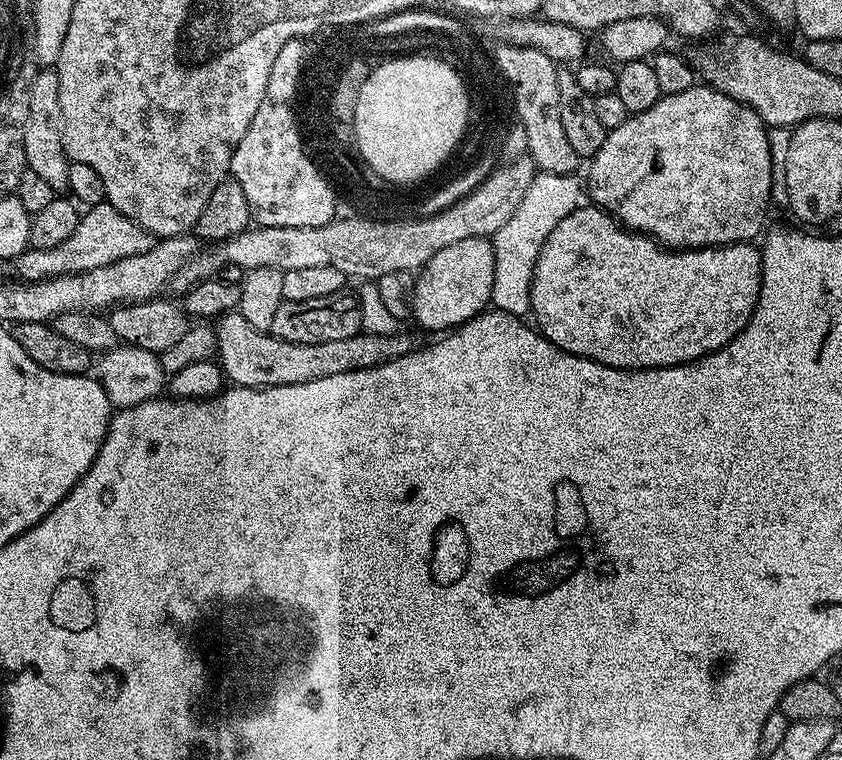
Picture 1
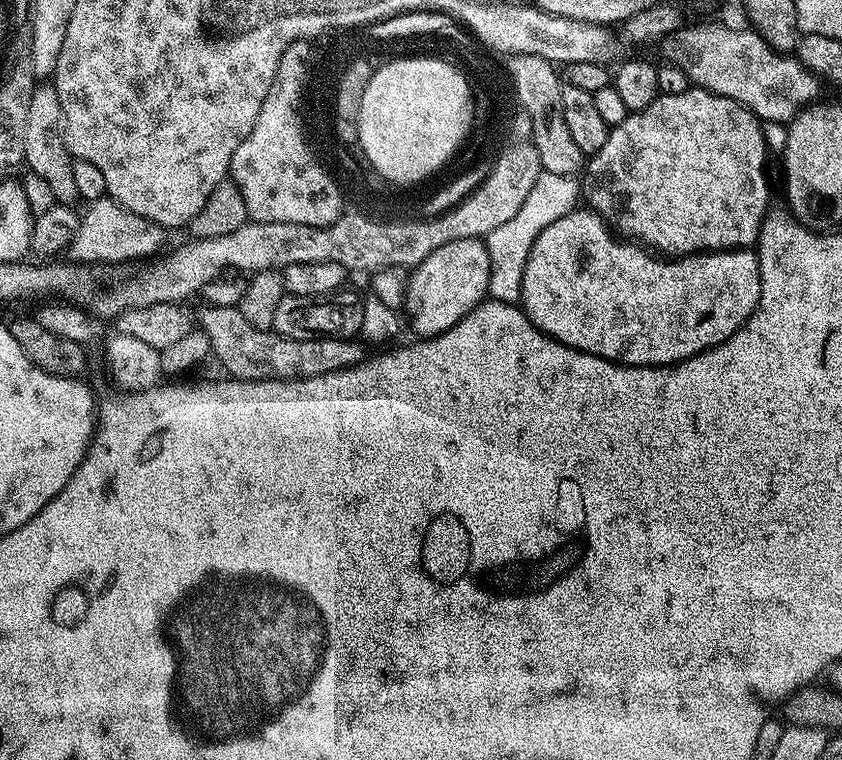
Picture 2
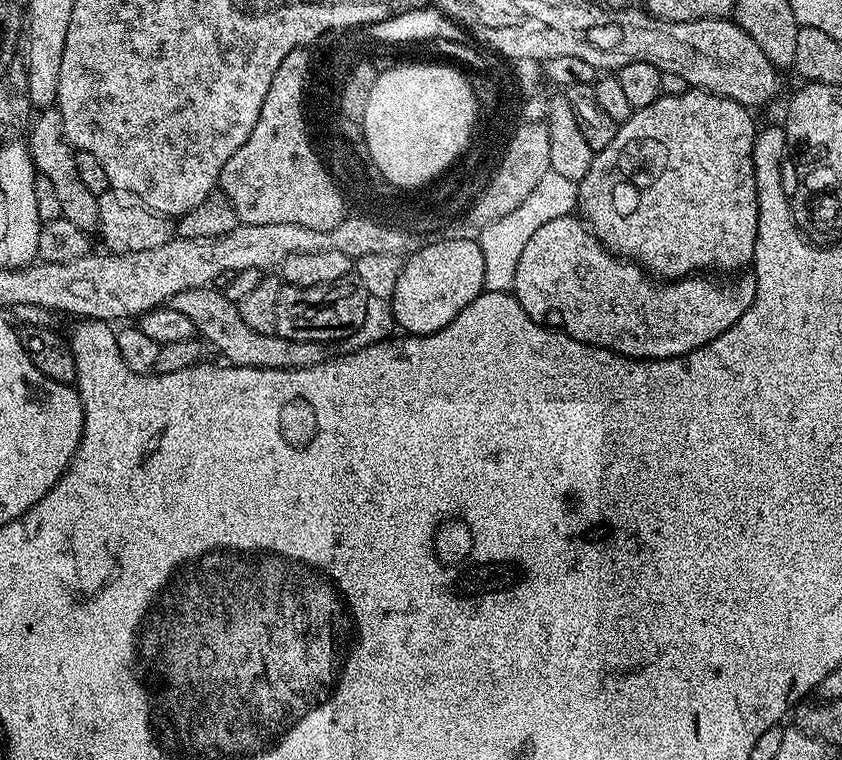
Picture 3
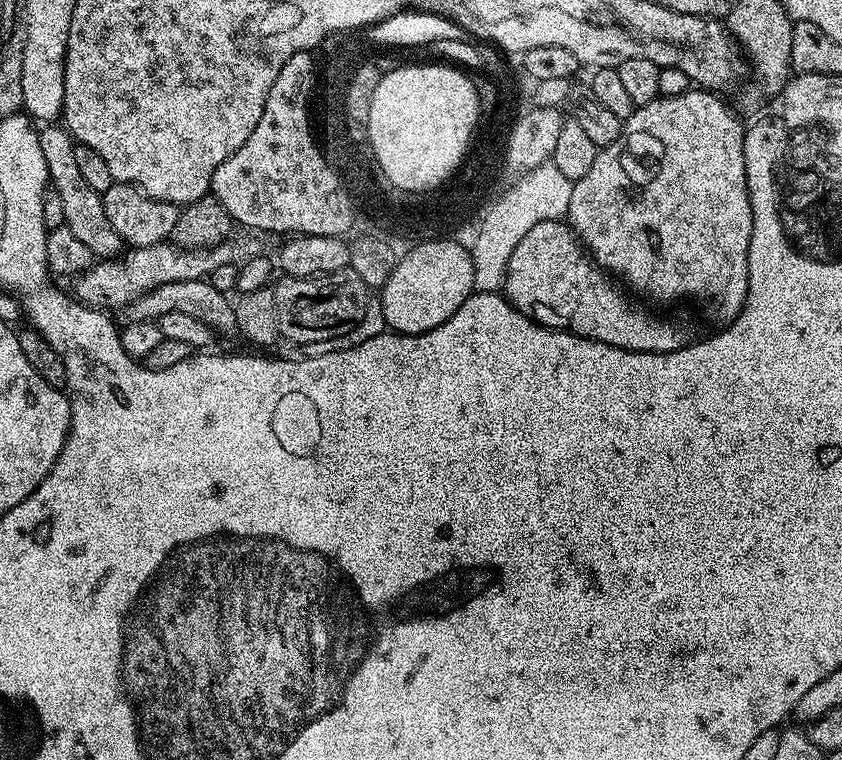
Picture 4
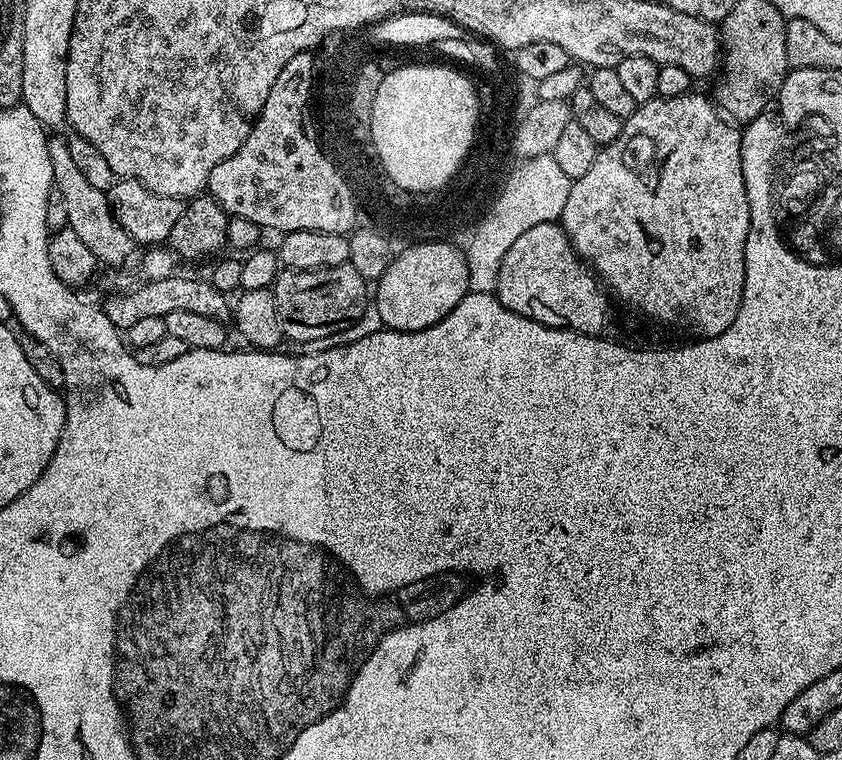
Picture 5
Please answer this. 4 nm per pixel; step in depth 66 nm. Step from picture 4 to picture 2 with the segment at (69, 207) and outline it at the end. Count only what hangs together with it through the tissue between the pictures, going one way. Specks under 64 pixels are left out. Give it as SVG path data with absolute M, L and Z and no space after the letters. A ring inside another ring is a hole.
M41 83L30 98L30 114L26 117L26 138L24 139L24 164L27 171L38 174L38 178L46 178L50 182L50 191L58 204L69 206L77 203L74 186L74 157L64 144L64 115L62 102L58 102L58 94L51 83Z

